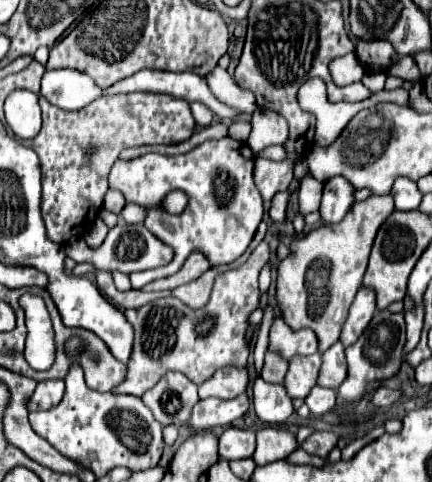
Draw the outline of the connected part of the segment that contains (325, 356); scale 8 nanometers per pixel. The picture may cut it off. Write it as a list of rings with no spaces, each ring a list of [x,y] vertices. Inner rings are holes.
[[[338,341],[330,349],[322,353],[322,367],[320,367],[320,387],[328,389],[338,389],[342,381],[348,375],[346,367],[346,357],[344,357],[344,345]]]

